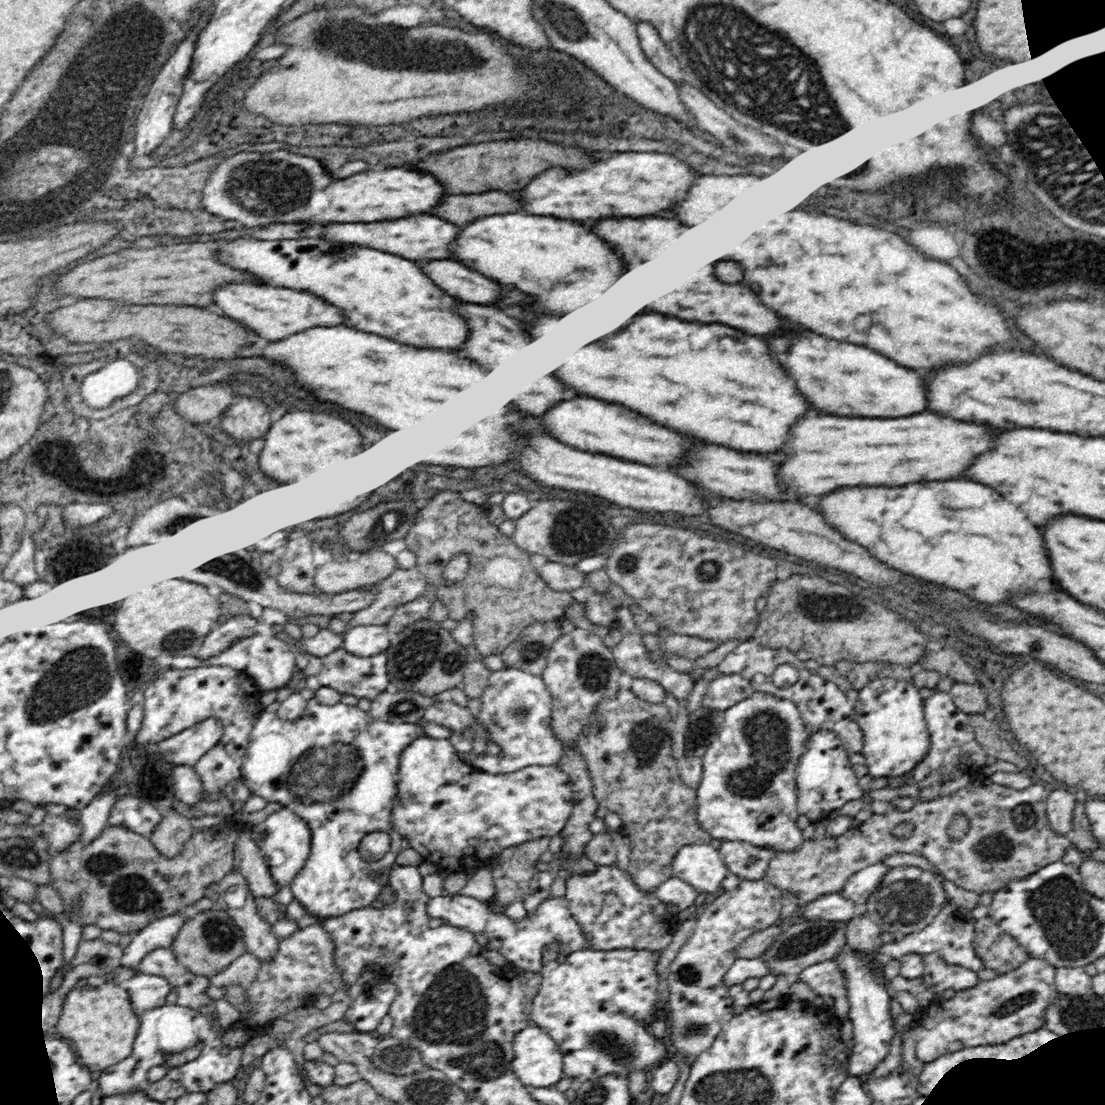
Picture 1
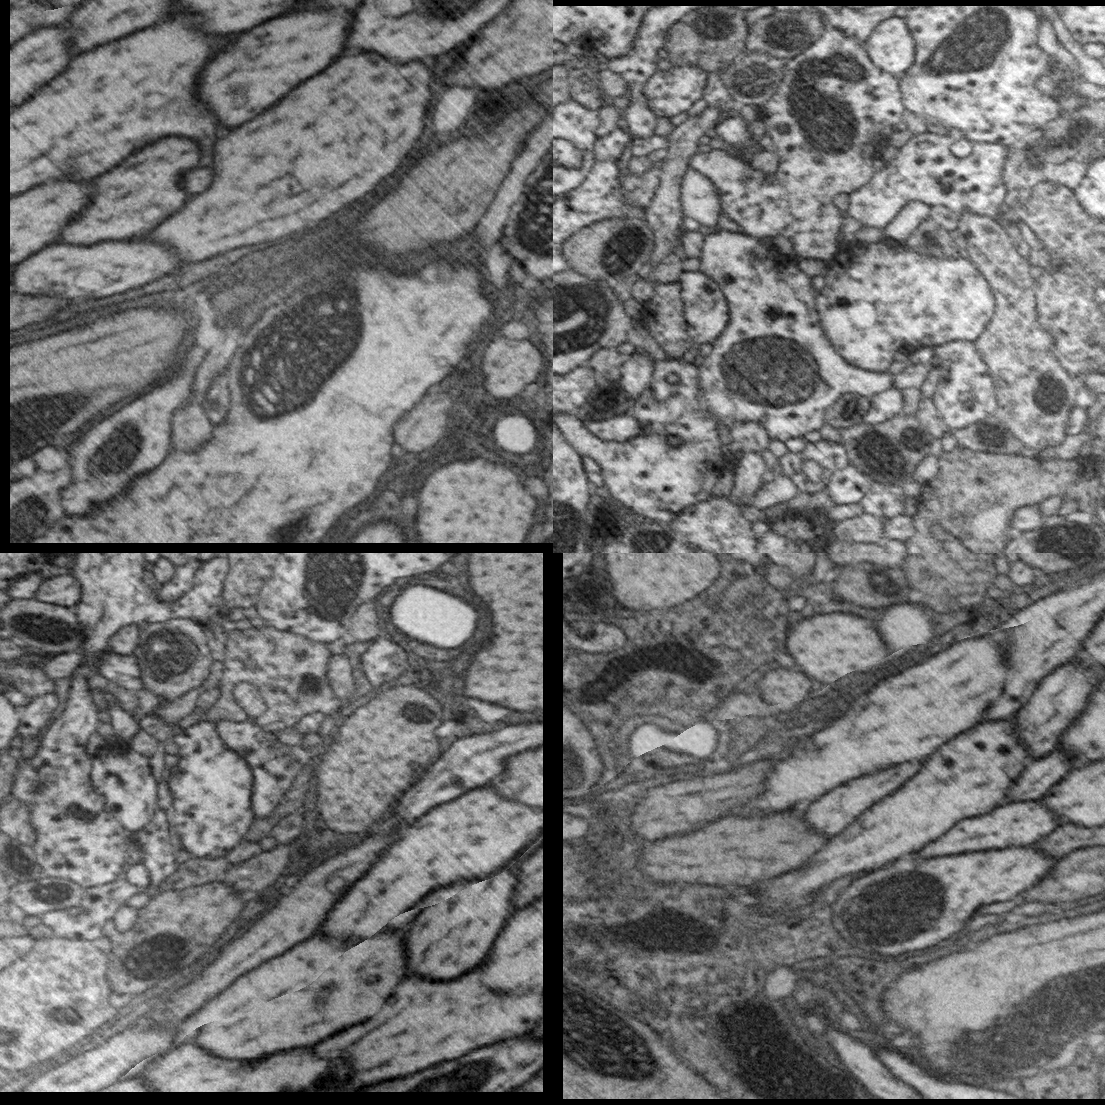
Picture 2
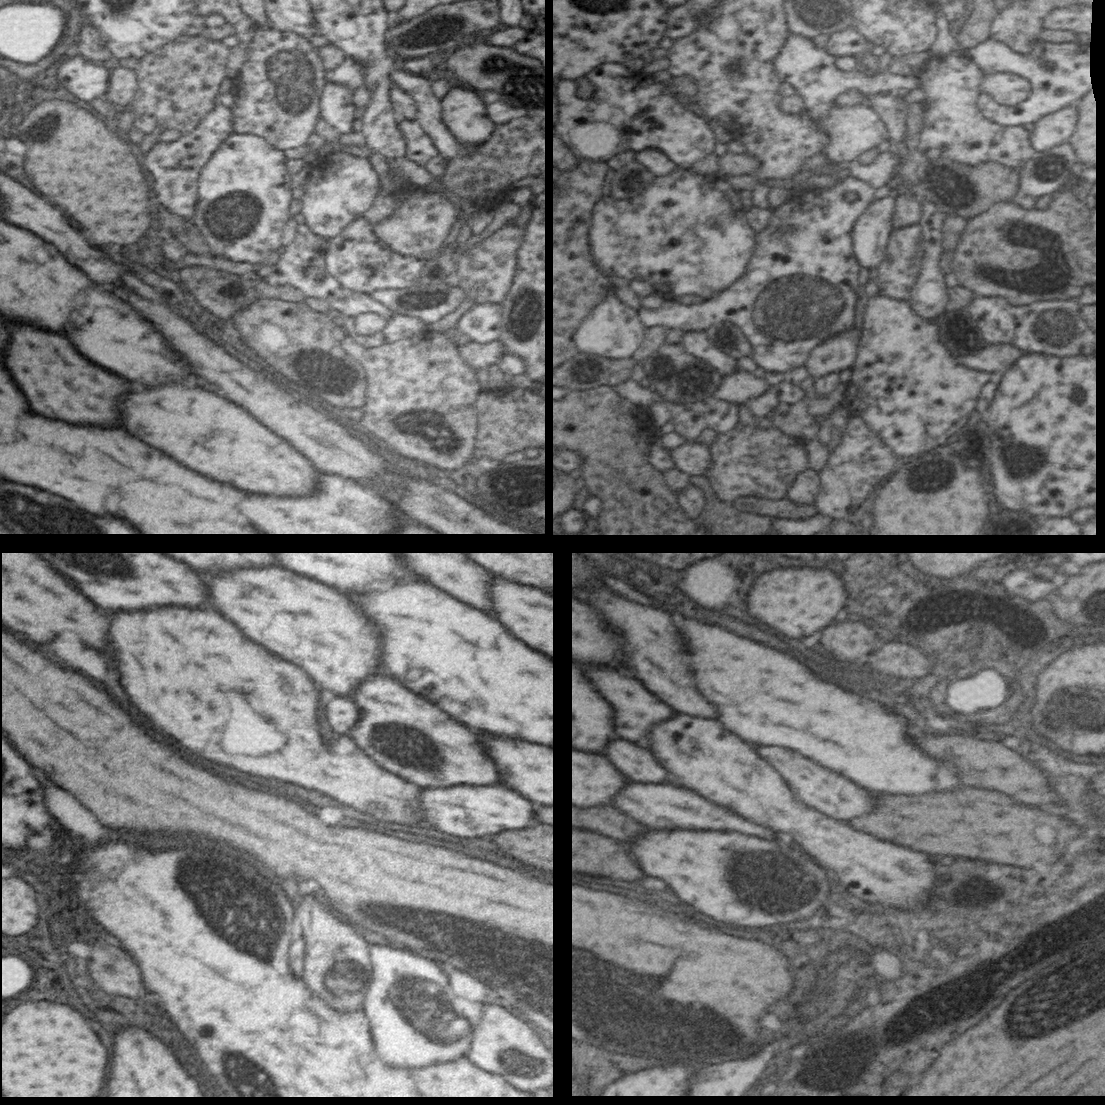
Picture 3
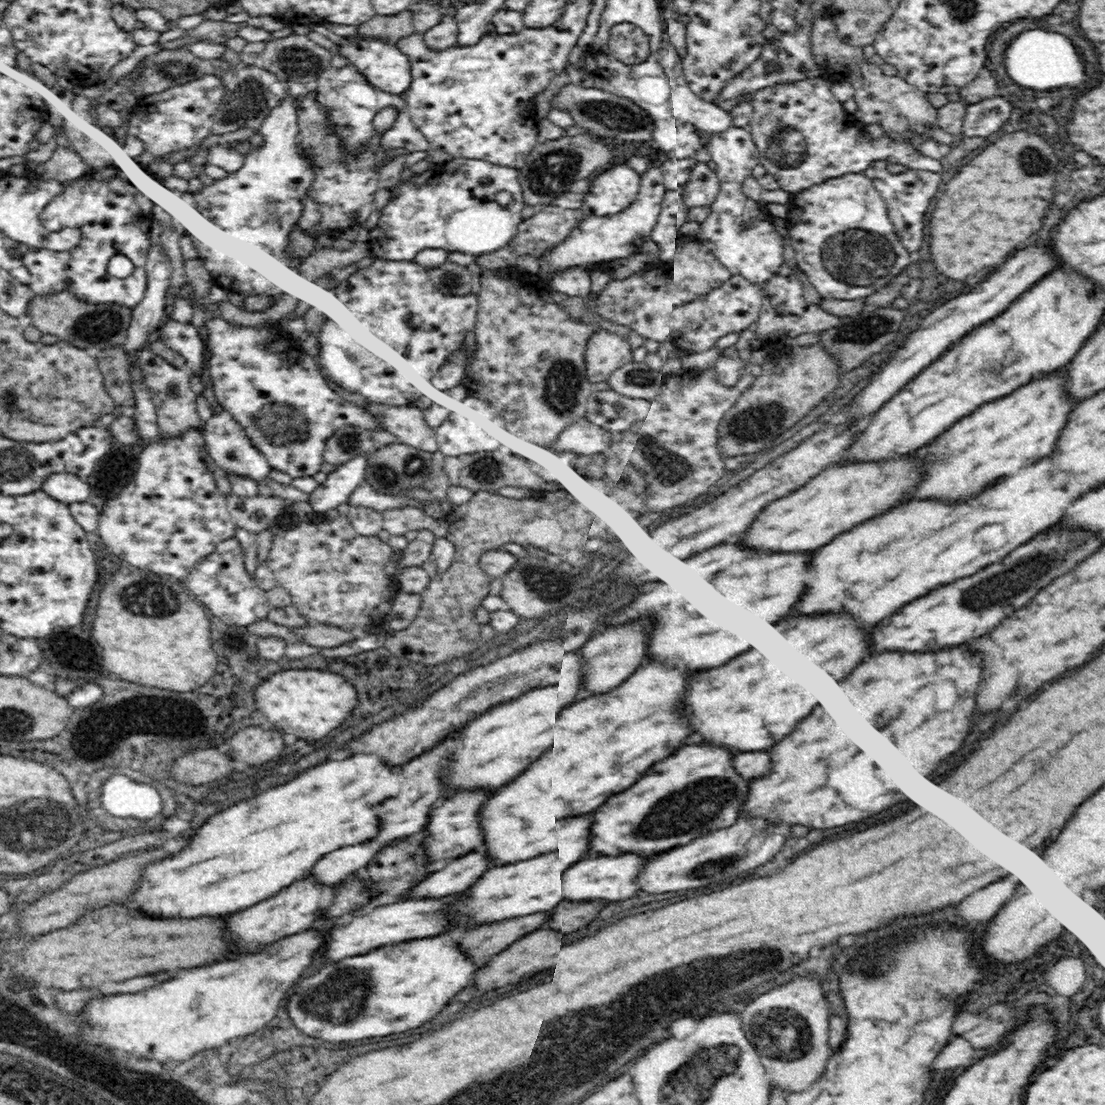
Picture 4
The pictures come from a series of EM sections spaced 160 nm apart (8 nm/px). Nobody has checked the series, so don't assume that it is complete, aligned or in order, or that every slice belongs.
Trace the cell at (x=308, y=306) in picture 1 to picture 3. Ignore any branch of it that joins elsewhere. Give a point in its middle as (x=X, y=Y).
(x=823, y=790)

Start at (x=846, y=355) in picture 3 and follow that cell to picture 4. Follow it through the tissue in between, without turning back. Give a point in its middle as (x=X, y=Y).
(x=227, y=443)

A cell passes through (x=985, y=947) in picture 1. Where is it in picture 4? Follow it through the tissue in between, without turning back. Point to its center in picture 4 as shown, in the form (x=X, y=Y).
(x=860, y=13)

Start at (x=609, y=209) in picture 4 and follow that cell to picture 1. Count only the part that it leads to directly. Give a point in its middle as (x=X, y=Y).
(x=702, y=867)

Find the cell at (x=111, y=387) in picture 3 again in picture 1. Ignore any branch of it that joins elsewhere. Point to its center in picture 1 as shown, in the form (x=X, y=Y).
(x=1101, y=564)

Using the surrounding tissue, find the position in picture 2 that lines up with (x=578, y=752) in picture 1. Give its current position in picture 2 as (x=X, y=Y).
(x=1018, y=340)

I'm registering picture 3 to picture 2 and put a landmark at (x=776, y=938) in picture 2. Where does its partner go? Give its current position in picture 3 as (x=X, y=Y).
(x=869, y=907)

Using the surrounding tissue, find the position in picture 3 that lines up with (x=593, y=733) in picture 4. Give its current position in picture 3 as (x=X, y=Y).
(x=519, y=669)

